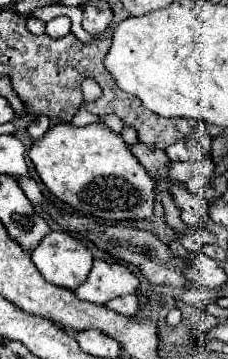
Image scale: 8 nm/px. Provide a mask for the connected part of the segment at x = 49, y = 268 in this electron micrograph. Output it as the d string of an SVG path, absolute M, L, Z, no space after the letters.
M53 230L31 252L31 260L47 282L75 290L87 278L93 254L71 234Z

